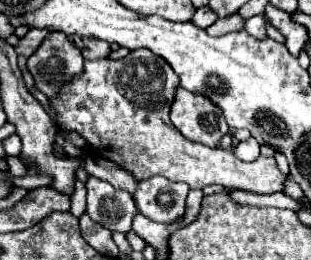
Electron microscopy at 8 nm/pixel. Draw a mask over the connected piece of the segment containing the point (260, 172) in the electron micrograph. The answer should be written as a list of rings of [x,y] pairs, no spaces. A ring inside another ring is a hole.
[[[136,49],[118,61],[86,61],[82,75],[74,77],[74,81],[70,79],[70,83],[50,99],[50,107],[56,111],[58,129],[78,133],[86,139],[90,151],[96,151],[96,157],[114,161],[136,181],[162,175],[170,181],[188,183],[190,189],[216,183],[260,195],[282,191],[288,175],[276,167],[274,157],[258,157],[246,163],[232,151],[210,149],[202,143],[188,141],[174,129],[170,123],[170,103],[174,101],[178,85],[178,75],[164,59],[148,49]]]

